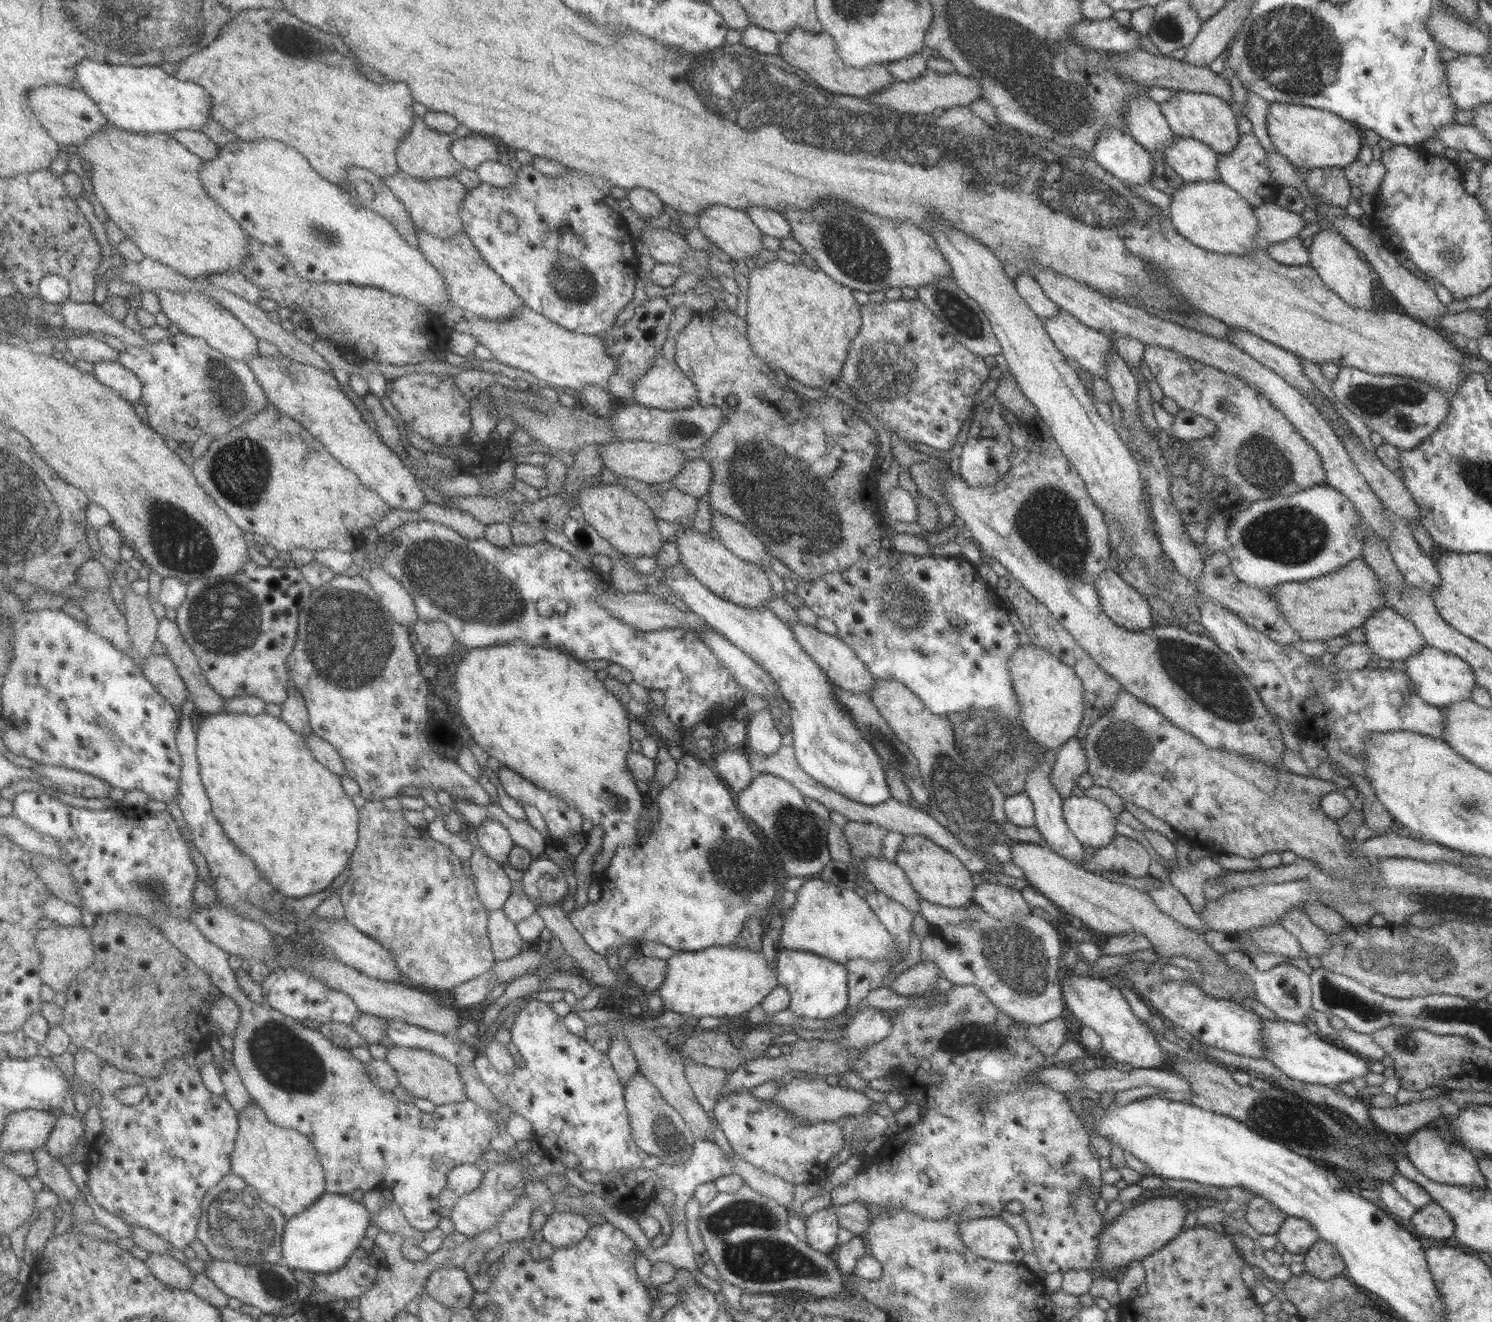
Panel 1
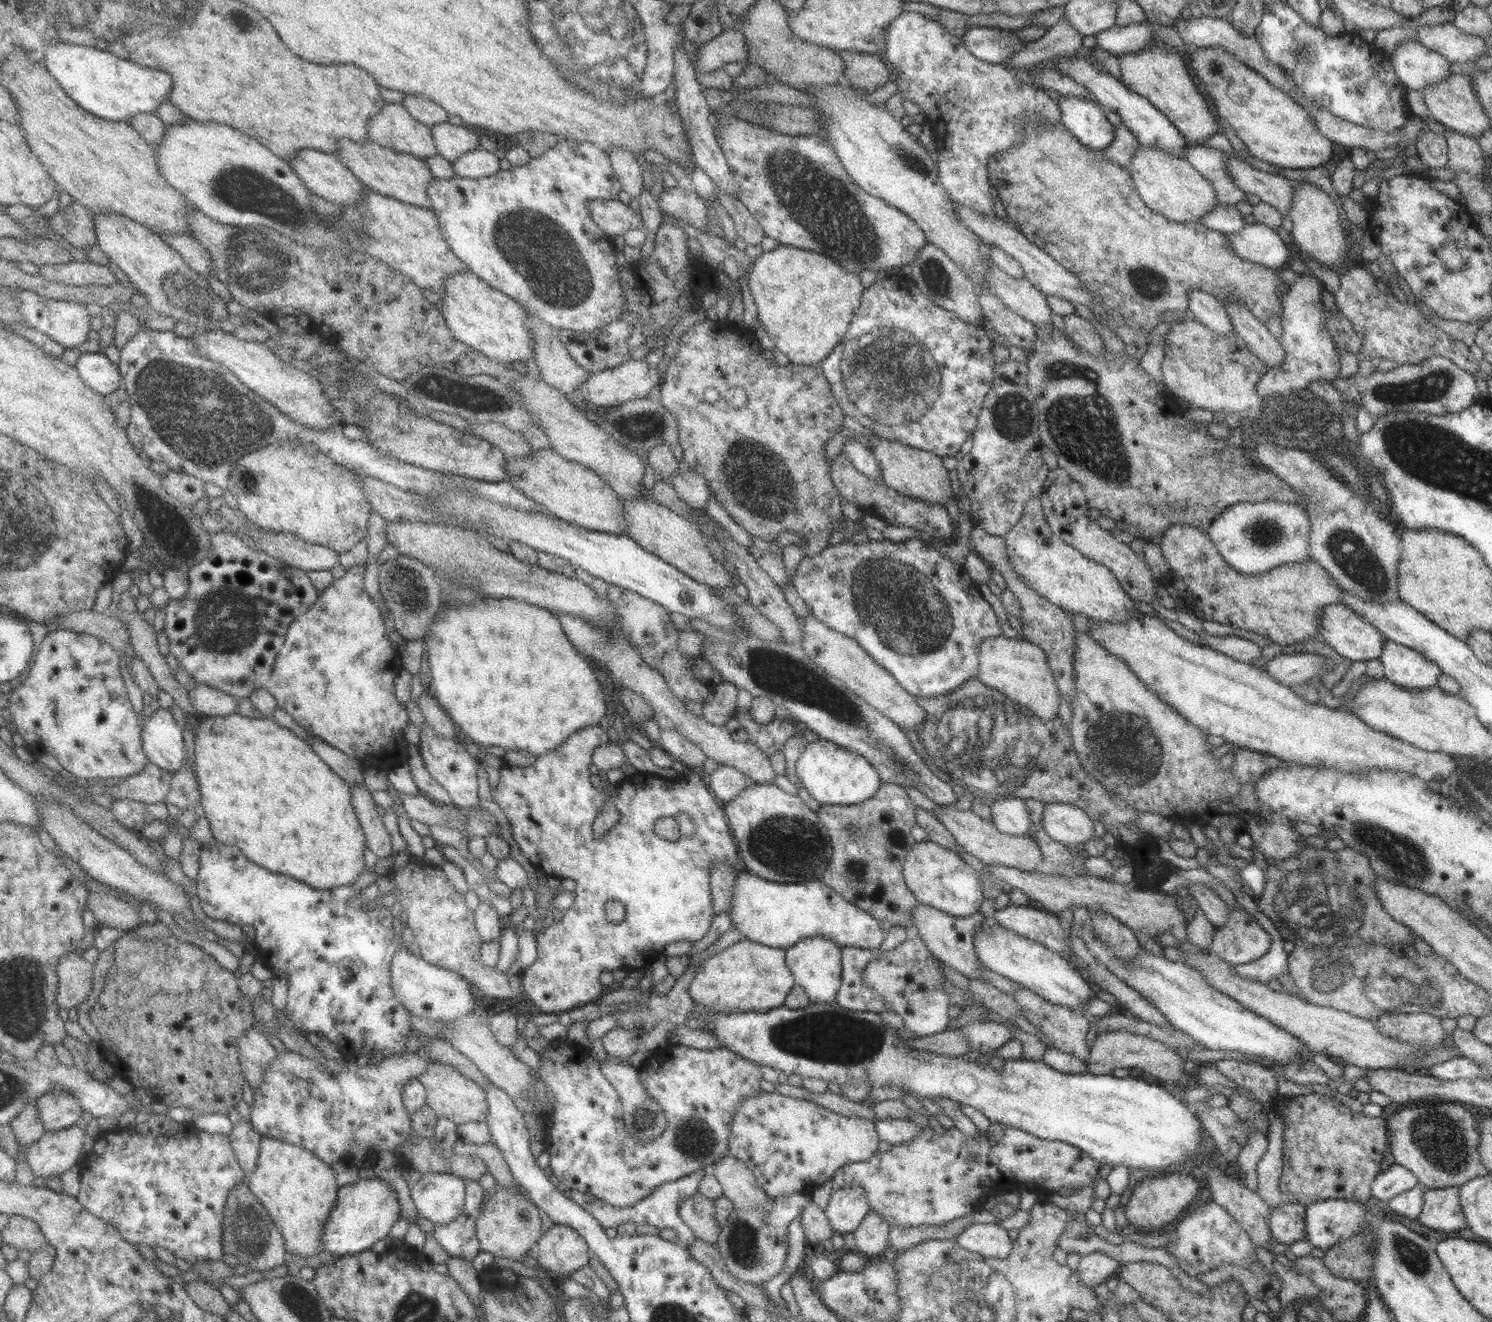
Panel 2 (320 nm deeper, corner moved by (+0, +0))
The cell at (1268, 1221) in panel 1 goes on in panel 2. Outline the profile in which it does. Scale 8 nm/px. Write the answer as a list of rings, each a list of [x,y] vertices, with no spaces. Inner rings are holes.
[[[1283,1203],[1272,1209],[1268,1217],[1268,1228],[1273,1240],[1292,1245],[1306,1236],[1306,1205]]]

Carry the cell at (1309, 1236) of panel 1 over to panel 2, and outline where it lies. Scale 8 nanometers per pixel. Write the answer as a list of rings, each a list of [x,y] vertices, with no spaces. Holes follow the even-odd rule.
[[[1326,1199],[1306,1210],[1304,1240],[1315,1248],[1328,1251],[1336,1244],[1360,1235],[1366,1221],[1366,1208],[1360,1202]]]

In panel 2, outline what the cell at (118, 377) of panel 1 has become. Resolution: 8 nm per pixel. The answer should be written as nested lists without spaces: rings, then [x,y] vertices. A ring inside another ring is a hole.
[[[88,352],[88,354],[81,354],[77,368],[82,372],[82,378],[96,392],[104,396],[127,386],[121,366],[117,368],[116,364],[104,353]]]

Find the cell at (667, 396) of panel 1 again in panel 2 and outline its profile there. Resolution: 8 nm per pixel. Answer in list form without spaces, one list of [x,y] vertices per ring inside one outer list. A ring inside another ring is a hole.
[[[631,359],[617,368],[590,373],[571,397],[581,406],[583,406],[583,402],[594,404],[595,410],[622,406],[629,400],[646,397],[652,388],[662,384],[662,378],[658,376],[657,370],[658,366],[654,367],[646,363],[646,360]]]

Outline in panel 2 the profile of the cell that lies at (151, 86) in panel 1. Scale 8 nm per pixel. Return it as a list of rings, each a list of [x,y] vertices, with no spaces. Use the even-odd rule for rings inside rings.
[[[52,42],[48,46],[46,64],[68,94],[86,110],[109,121],[128,121],[140,113],[154,113],[174,90],[174,75],[120,58],[95,46],[70,42]]]

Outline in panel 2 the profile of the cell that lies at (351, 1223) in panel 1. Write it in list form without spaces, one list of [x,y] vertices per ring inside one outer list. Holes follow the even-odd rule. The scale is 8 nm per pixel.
[[[376,1177],[344,1186],[340,1190],[339,1206],[326,1225],[326,1252],[332,1252],[339,1258],[367,1252],[381,1240],[389,1241],[396,1222],[401,1218],[402,1202],[390,1182]]]

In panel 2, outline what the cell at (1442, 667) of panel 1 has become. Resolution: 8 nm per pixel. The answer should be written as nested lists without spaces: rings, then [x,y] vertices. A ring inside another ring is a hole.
[[[1386,641],[1382,646],[1380,662],[1385,668],[1385,677],[1394,684],[1411,688],[1425,689],[1436,687],[1442,674],[1440,667],[1407,646]]]

